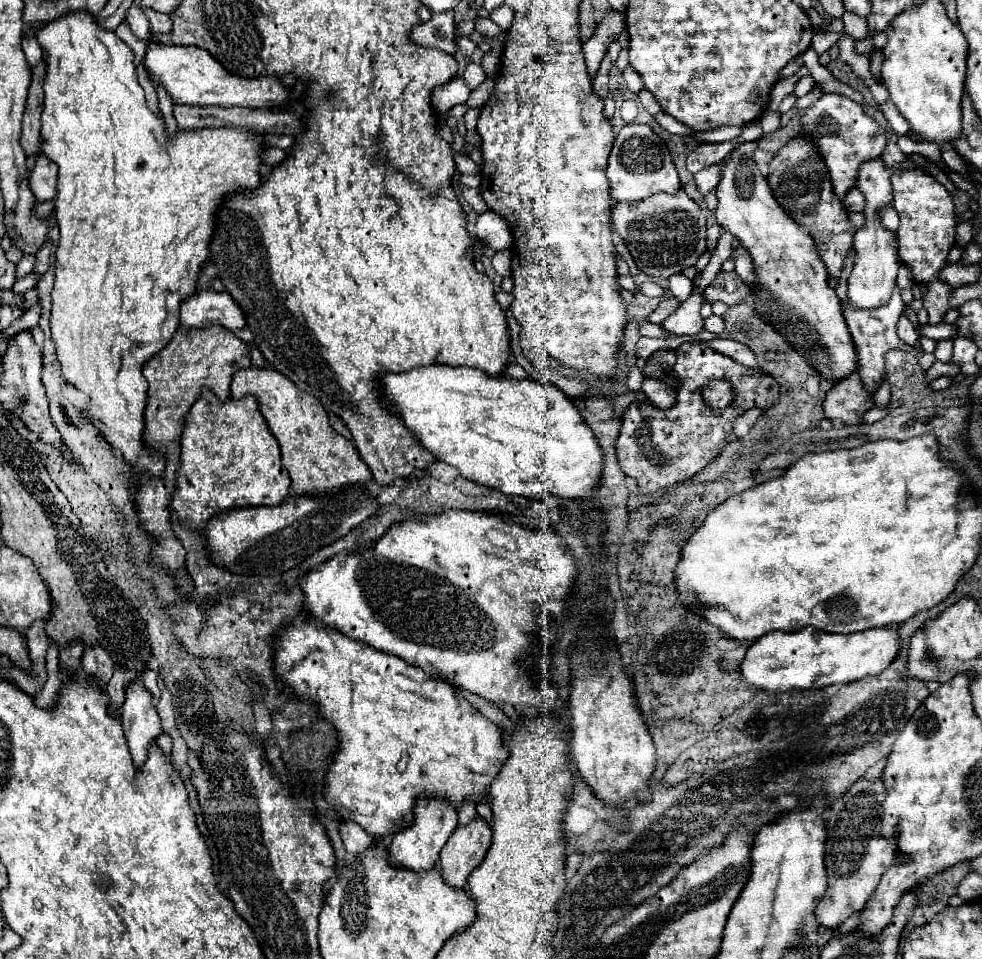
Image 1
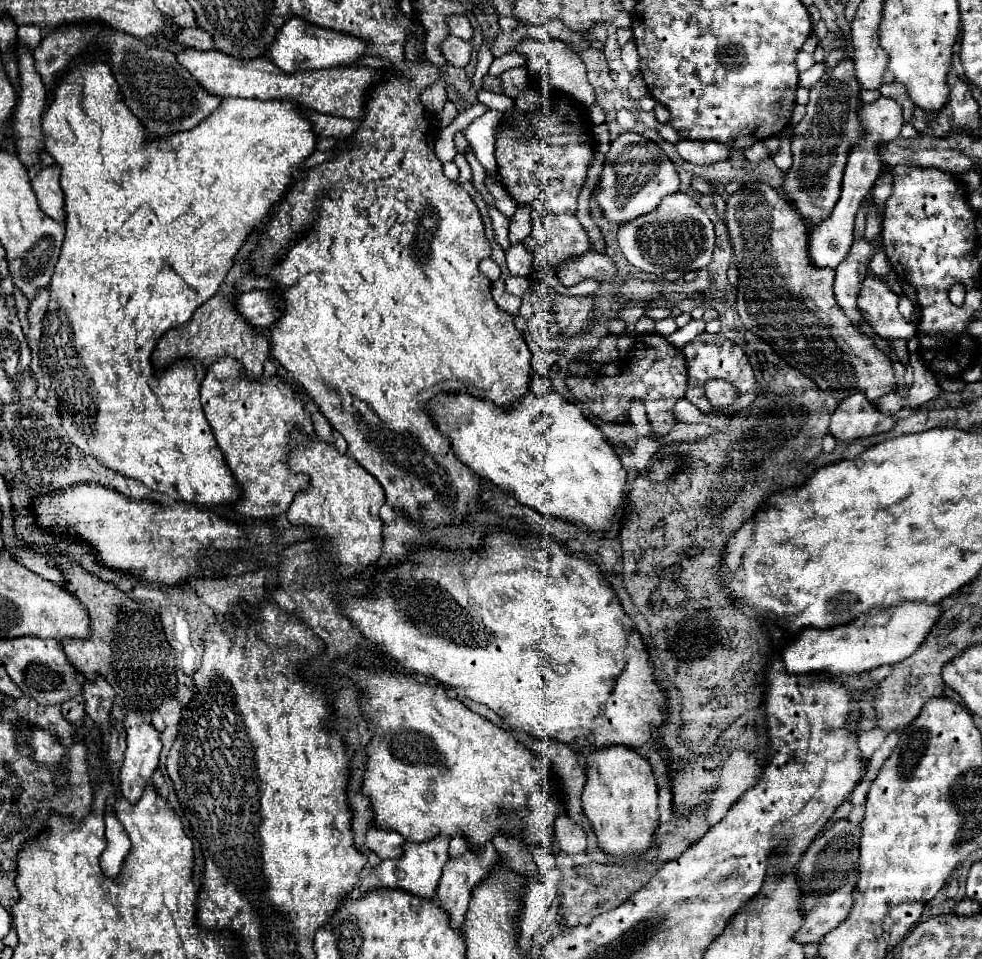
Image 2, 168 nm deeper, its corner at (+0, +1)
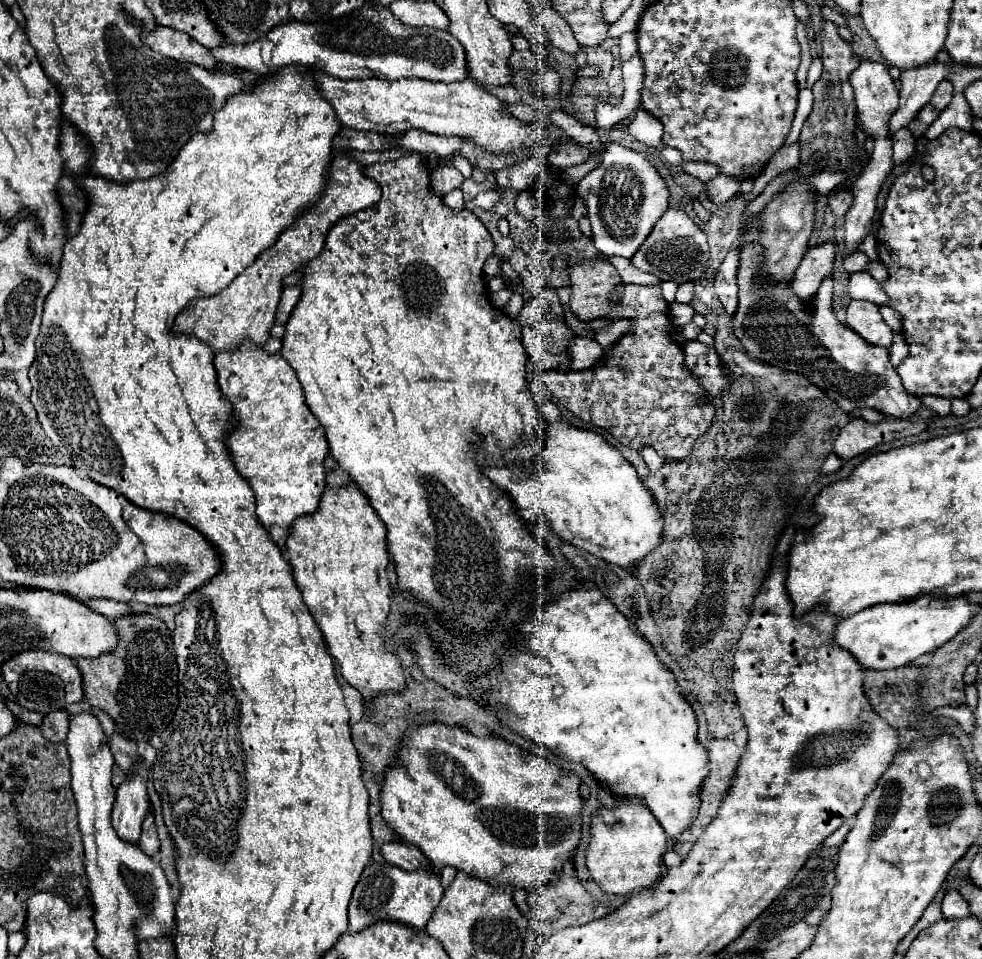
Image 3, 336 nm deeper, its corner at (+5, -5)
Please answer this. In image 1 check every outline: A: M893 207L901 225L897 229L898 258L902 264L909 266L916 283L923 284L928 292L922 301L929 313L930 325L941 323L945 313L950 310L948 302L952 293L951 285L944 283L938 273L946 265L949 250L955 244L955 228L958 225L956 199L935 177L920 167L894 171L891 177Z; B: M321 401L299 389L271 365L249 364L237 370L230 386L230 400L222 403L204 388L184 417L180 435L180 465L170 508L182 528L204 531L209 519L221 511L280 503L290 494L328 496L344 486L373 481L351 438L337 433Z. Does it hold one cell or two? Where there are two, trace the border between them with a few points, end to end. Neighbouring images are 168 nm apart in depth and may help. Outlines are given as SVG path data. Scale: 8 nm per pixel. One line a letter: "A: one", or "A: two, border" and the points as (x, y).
A: one
B: two, border (230, 399), (249, 394), (256, 401), (279, 445), (281, 462), (290, 478), (292, 493)

